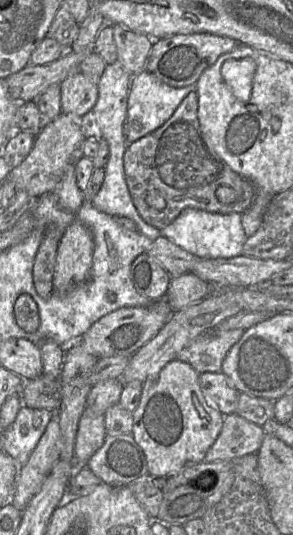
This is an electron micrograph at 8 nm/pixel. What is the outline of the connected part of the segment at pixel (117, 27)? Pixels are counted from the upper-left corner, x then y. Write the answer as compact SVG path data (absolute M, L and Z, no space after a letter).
M113 24L112 26L117 48L117 61L132 75L143 71L154 40L120 24Z

